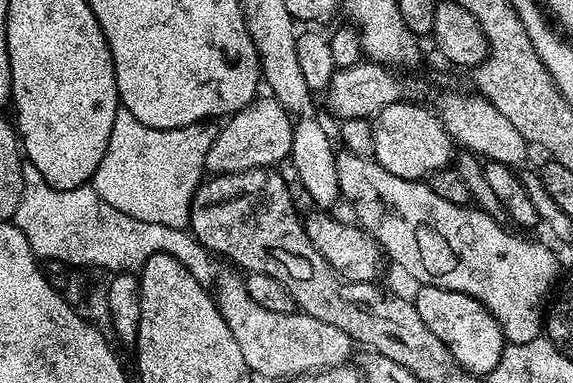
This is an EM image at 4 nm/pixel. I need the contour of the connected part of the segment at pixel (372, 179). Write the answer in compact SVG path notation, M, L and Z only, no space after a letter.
M345 149L337 150L338 185L343 200L352 206L355 222L376 238L381 251L417 284L450 289L474 297L498 321L508 343L525 343L541 338L545 330L548 294L556 281L556 255L548 247L511 235L505 224L491 219L472 205L459 207L438 197L427 182L394 177L375 158L363 159Z

